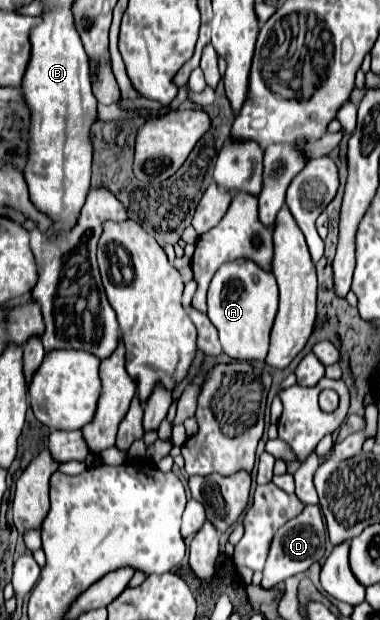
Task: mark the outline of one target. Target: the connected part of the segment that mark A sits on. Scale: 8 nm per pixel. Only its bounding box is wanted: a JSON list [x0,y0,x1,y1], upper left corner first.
[207,259,279,361]

